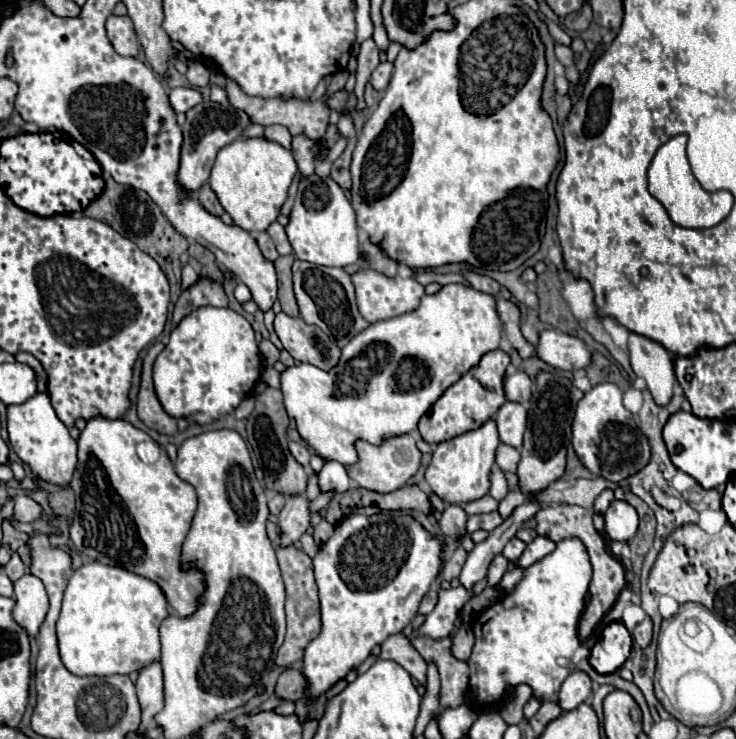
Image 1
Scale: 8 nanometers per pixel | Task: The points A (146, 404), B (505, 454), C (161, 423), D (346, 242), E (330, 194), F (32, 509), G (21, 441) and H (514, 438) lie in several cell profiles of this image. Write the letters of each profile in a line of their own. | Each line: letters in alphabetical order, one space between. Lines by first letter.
A C
B
D E
F
G
H

